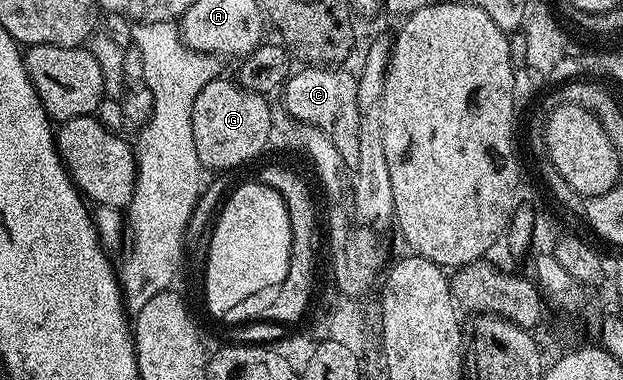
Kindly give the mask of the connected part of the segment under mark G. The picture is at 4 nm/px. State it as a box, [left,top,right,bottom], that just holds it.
[192,78,274,174]

